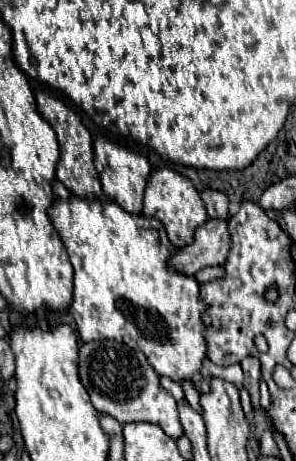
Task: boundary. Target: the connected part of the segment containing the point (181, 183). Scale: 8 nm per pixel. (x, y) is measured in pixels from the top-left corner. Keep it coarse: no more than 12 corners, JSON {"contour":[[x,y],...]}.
{"contour":[[151,174],[143,216],[161,220],[177,248],[209,220],[191,180]]}

